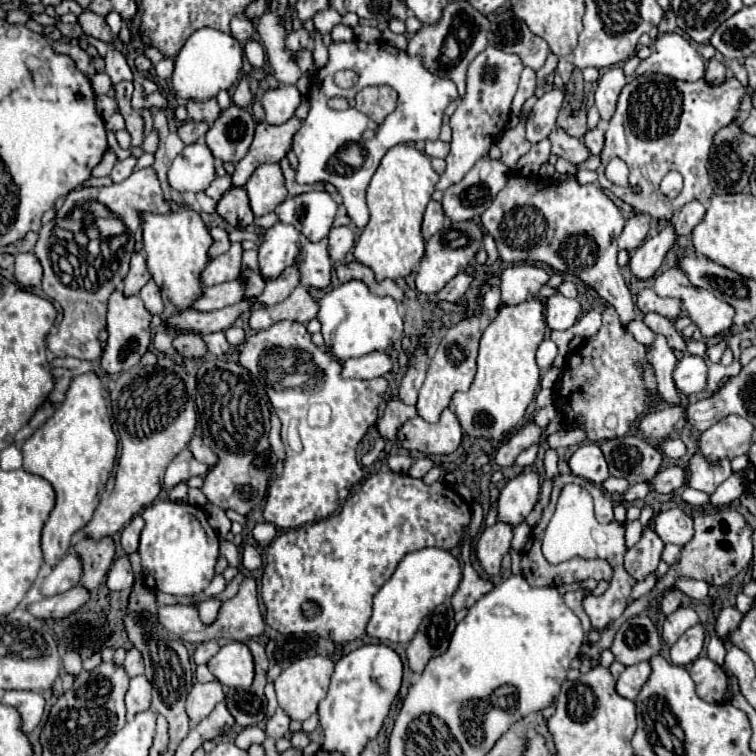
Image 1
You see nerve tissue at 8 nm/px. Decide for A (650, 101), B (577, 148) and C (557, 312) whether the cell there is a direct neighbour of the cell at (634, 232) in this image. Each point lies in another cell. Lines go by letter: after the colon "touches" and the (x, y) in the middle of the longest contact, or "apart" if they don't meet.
A: touches (646, 214)
B: apart
C: apart

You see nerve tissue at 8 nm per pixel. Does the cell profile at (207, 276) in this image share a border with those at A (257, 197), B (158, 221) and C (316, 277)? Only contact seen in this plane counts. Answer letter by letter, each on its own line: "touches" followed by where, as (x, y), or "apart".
A: apart
B: touches (201, 273)
C: apart

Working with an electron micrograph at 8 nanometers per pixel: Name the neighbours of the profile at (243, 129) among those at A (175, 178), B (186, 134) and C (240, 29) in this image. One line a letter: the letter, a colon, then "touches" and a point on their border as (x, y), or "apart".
A: touches (209, 149)
B: touches (206, 133)
C: apart

